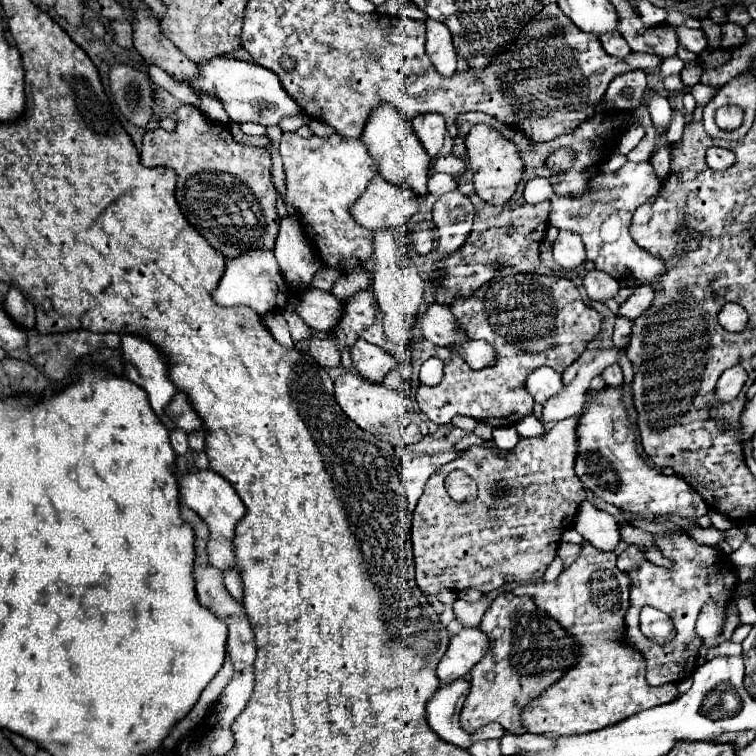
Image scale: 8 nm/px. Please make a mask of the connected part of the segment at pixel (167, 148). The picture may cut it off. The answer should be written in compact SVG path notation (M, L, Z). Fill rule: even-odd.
M184 105L176 111L178 115L178 121L176 121L176 129L174 131L164 131L164 129L152 129L144 135L144 145L142 145L142 165L146 167L158 167L158 165L164 165L164 167L172 167L178 175L178 185L176 185L176 201L184 213L184 217L188 219L188 223L212 245L216 247L218 251L224 253L224 257L238 257L246 251L252 251L252 249L274 249L274 241L276 241L276 235L278 235L278 227L280 227L280 219L278 219L278 213L276 213L276 201L278 201L278 191L274 189L272 185L272 159L270 159L270 151L266 149L260 149L260 147L250 147L250 145L242 145L238 141L234 141L230 129L224 125L224 123L218 123L218 121L212 121L208 119L200 109L192 107L192 105Z

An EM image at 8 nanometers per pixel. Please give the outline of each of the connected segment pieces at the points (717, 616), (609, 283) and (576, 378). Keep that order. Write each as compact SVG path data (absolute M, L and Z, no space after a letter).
M708 601L696 621L696 633L702 637L706 647L718 647L722 643L720 635L724 633L724 623L726 623L726 609L724 605L716 601Z
M594 269L594 271L588 271L588 275L584 277L584 287L592 301L608 301L618 293L620 283L614 277L606 275L604 271Z
M616 347L584 351L576 359L576 363L562 373L562 391L544 403L540 421L552 423L580 415L584 409L586 393L590 391L590 381L600 375L608 365L618 363L618 359L620 353Z

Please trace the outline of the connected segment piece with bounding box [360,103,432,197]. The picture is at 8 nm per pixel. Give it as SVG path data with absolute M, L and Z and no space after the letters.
M382 103L382 107L378 107L374 111L374 115L370 115L360 141L368 147L370 155L378 163L380 175L388 183L394 183L402 189L408 189L418 197L428 195L428 173L430 173L432 159L424 151L422 143L418 141L418 137L412 131L412 127L402 121L402 117L398 115L398 111L394 111L394 107L390 107L388 103Z

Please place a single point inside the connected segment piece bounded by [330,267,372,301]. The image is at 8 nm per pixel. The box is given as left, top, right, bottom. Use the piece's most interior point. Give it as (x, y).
(349, 283)

